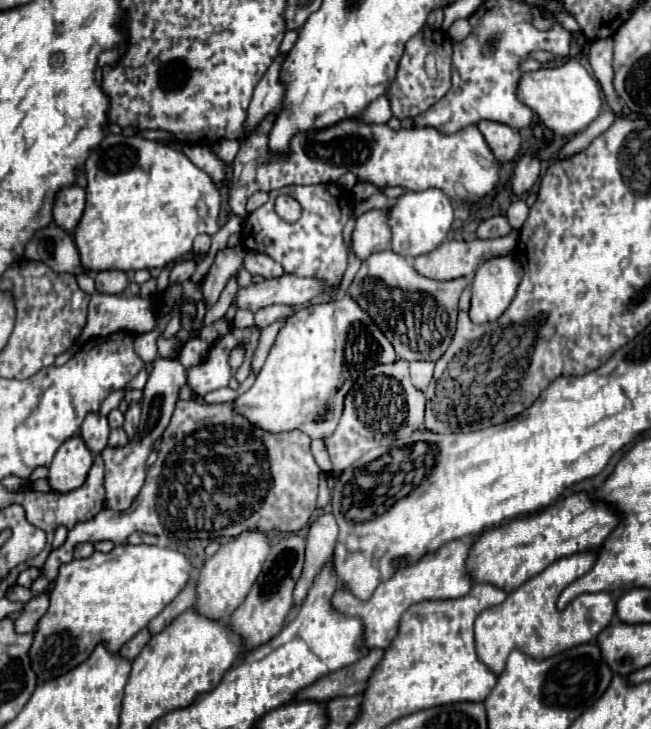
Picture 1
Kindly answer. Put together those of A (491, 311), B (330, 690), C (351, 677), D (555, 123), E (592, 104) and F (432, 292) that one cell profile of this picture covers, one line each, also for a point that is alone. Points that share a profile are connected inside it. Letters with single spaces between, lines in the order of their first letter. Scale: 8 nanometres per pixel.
A
B C
D E
F

